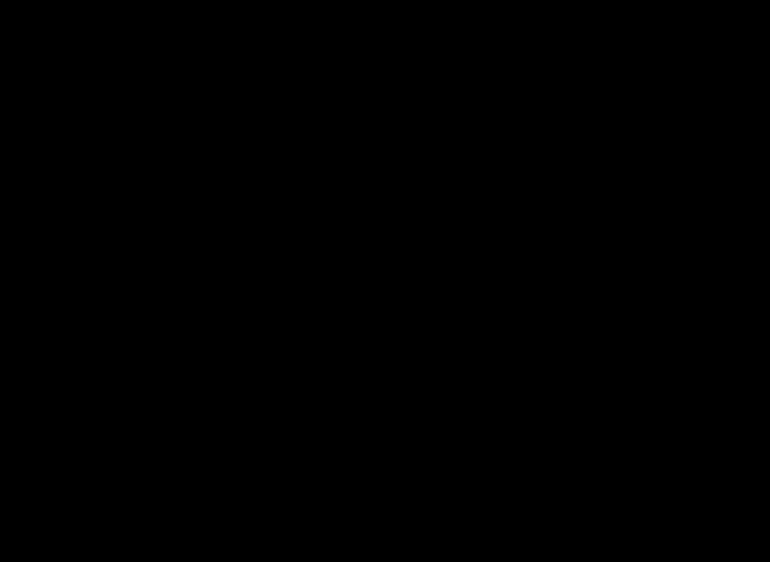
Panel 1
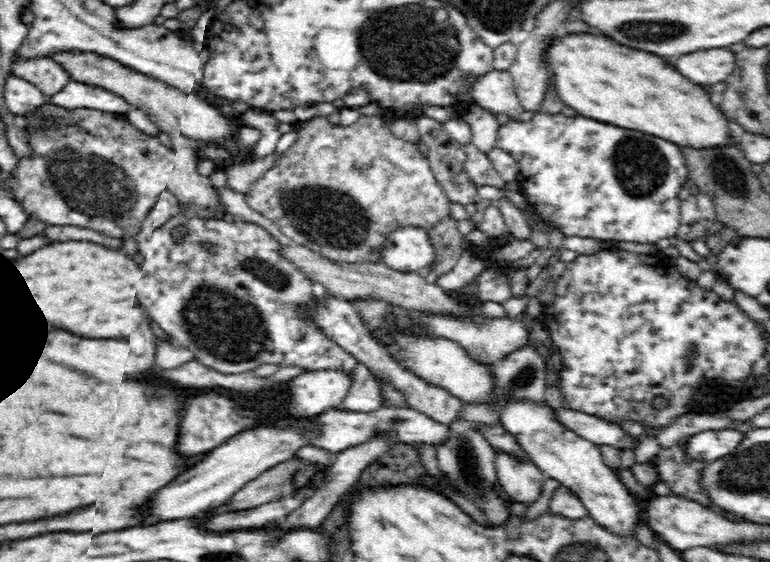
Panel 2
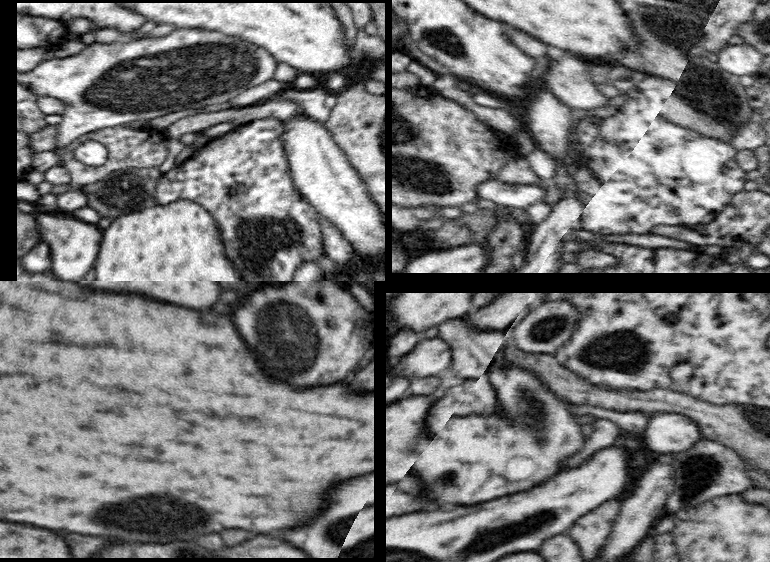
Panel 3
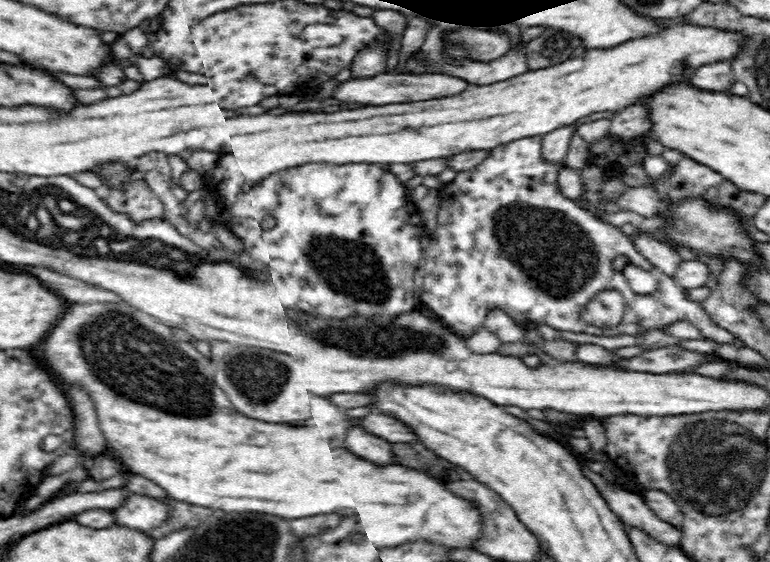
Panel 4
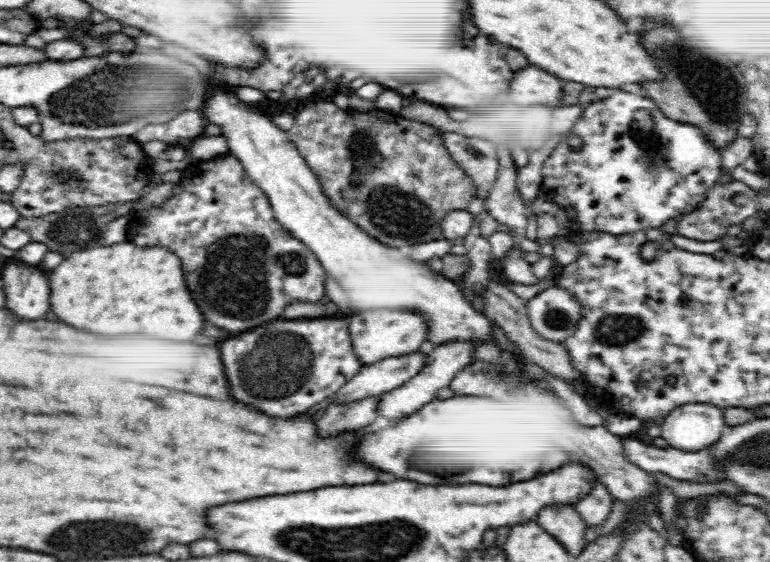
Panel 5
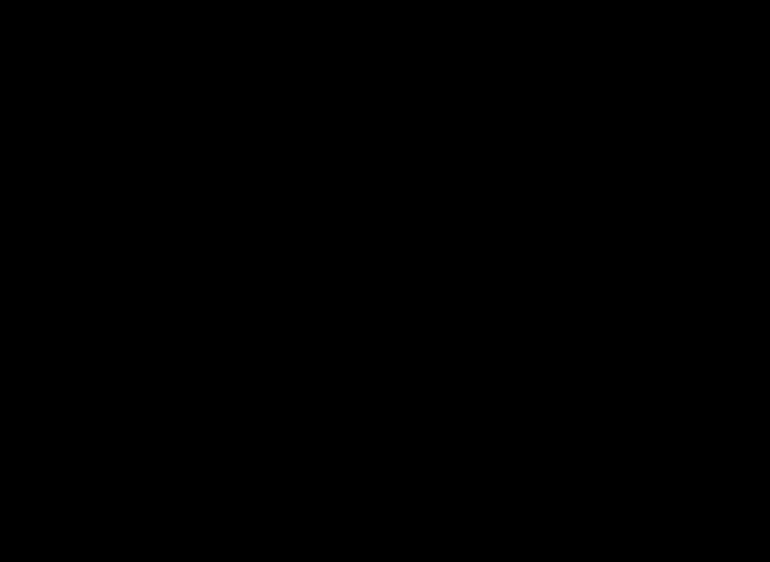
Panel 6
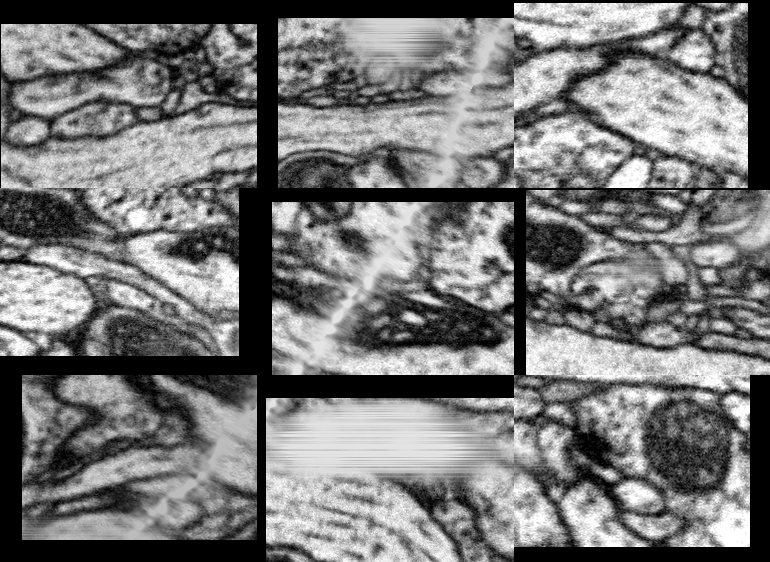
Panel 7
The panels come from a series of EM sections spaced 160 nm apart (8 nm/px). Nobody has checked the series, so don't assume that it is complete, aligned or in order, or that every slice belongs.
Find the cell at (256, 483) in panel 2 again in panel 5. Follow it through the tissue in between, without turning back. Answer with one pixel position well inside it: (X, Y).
(356, 417)

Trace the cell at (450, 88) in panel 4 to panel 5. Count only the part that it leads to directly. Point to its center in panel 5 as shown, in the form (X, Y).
(528, 86)

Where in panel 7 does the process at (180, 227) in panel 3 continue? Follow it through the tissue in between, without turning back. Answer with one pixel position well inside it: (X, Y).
(24, 296)

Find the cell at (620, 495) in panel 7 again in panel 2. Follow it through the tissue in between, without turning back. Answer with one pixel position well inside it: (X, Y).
(681, 524)

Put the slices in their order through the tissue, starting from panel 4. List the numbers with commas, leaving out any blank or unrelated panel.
4, 7, 2, 5, 3

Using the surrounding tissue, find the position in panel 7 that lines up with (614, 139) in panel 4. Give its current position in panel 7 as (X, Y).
(574, 137)

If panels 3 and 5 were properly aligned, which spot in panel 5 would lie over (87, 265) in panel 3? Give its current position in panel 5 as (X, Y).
(56, 295)

